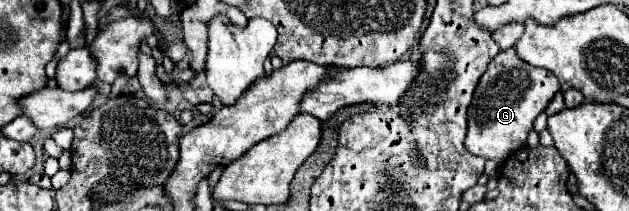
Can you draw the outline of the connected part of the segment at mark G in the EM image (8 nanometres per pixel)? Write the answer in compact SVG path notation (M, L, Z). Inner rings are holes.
M513 49L501 51L489 63L483 73L469 107L469 127L467 127L467 149L473 155L485 159L505 161L527 141L527 133L533 129L533 123L539 113L543 113L559 91L559 81L551 71L531 67L525 61L515 57Z

